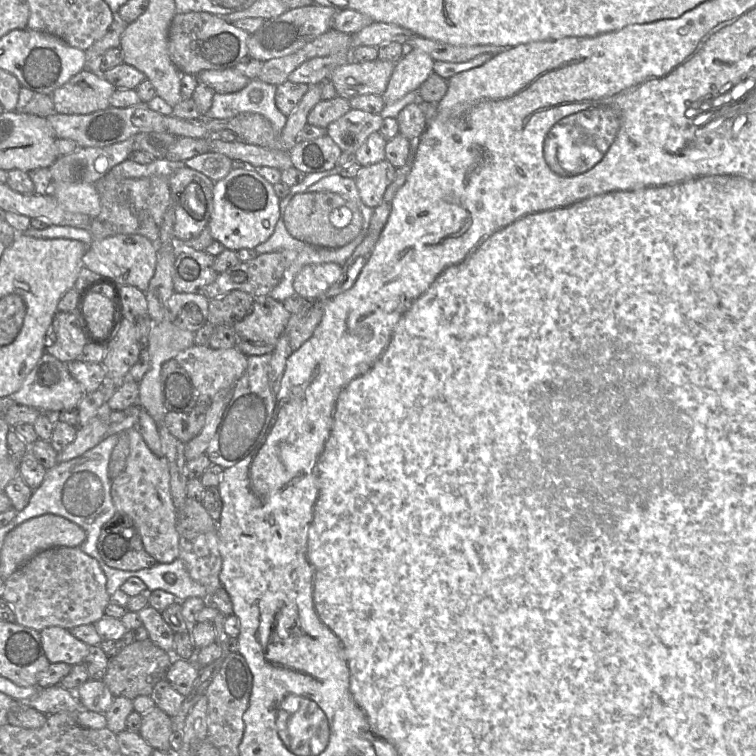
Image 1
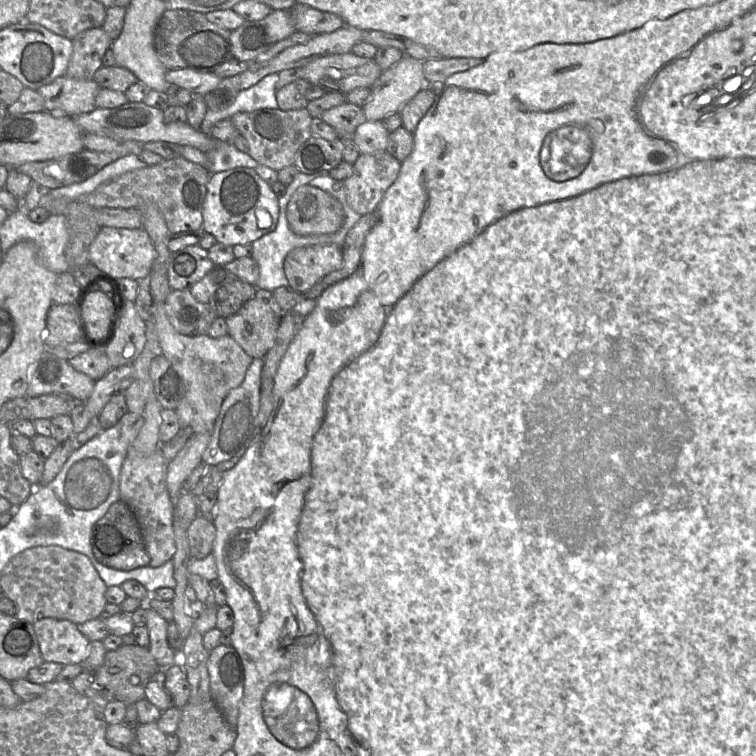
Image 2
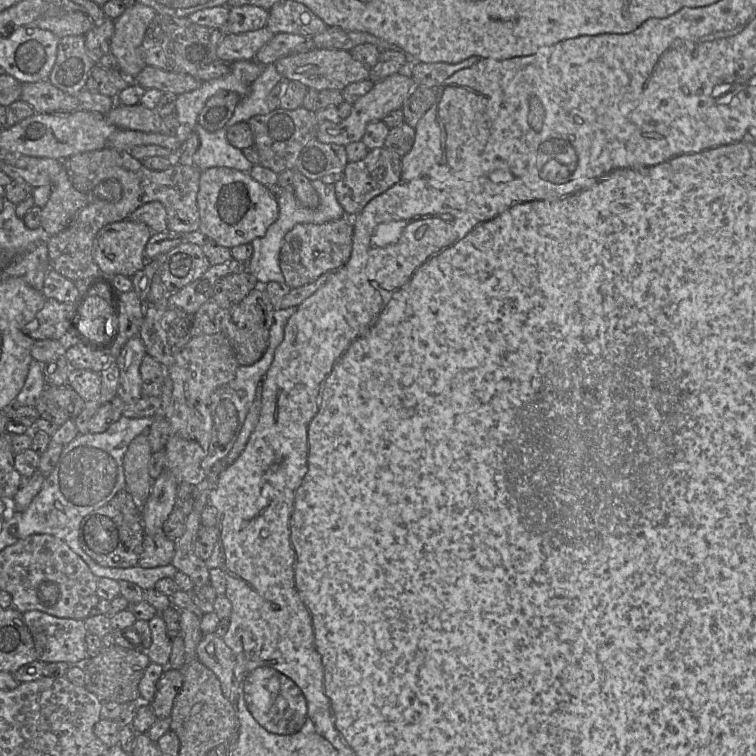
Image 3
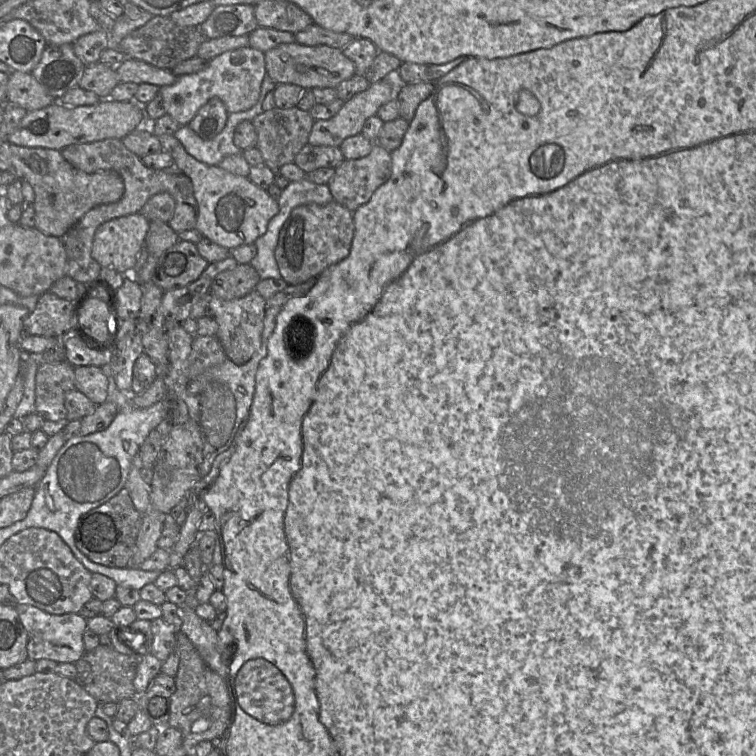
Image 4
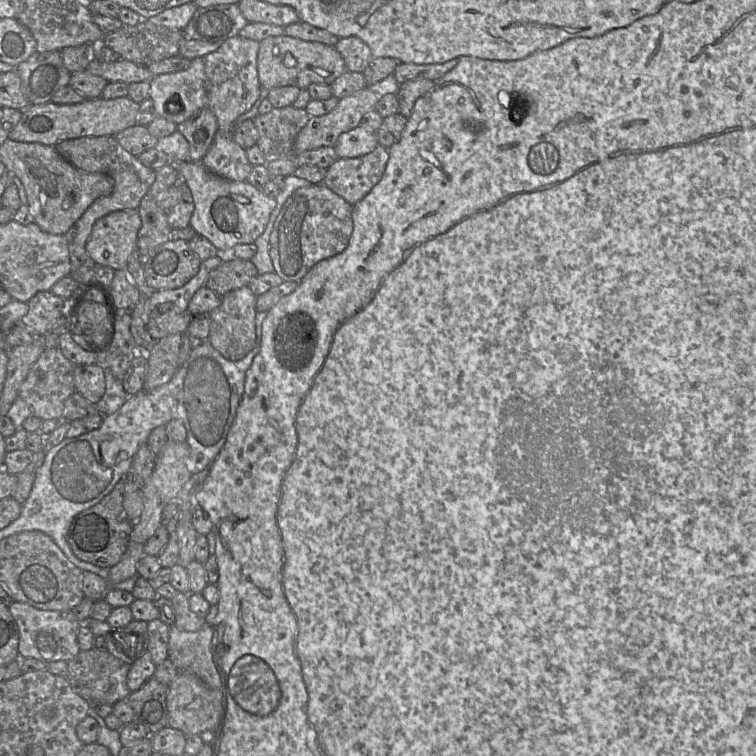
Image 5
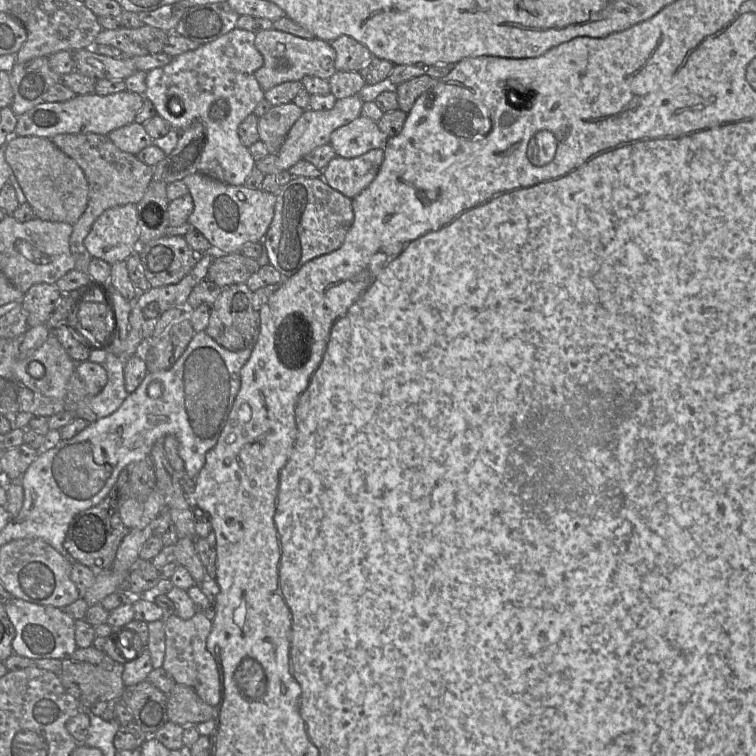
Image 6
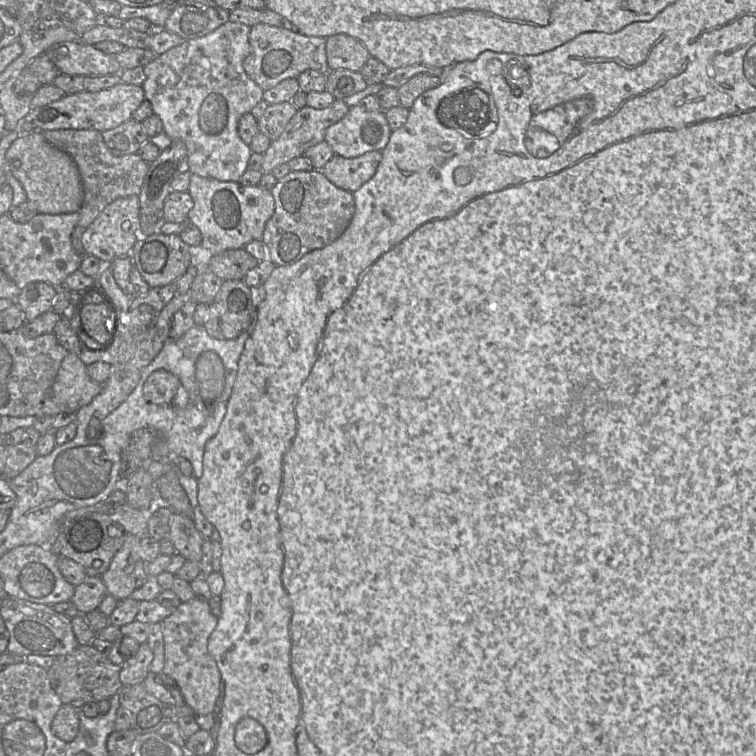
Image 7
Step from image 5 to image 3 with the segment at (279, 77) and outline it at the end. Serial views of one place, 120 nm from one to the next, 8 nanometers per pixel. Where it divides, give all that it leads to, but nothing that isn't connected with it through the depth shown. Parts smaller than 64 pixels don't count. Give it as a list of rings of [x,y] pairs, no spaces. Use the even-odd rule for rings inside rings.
[[[313,48],[308,51],[292,52],[275,62],[277,71],[284,81],[298,81],[308,89],[339,90],[347,85],[369,79],[369,71],[360,61],[354,59],[348,50]]]

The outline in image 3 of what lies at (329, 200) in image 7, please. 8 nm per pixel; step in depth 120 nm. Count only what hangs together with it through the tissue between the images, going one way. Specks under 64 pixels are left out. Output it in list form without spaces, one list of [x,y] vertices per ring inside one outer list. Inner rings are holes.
[[[349,216],[322,224],[295,225],[285,235],[279,255],[280,268],[286,284],[297,288],[342,267],[351,255],[353,234],[353,220]]]

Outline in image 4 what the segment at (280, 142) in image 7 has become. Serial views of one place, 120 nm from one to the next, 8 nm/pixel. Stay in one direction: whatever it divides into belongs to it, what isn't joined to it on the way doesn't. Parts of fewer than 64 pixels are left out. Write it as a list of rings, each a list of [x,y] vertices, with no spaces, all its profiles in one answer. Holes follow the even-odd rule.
[[[394,78],[370,83],[366,90],[344,102],[335,116],[315,120],[308,144],[339,147],[346,138],[361,133],[365,121],[395,97],[399,84]]]

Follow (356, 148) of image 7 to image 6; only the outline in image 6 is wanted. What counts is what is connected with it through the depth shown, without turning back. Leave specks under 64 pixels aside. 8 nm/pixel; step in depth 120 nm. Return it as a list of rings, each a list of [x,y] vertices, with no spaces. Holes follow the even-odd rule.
[[[360,115],[334,130],[329,144],[336,156],[356,158],[372,149],[382,148],[386,140],[386,135],[380,130],[376,121]]]

